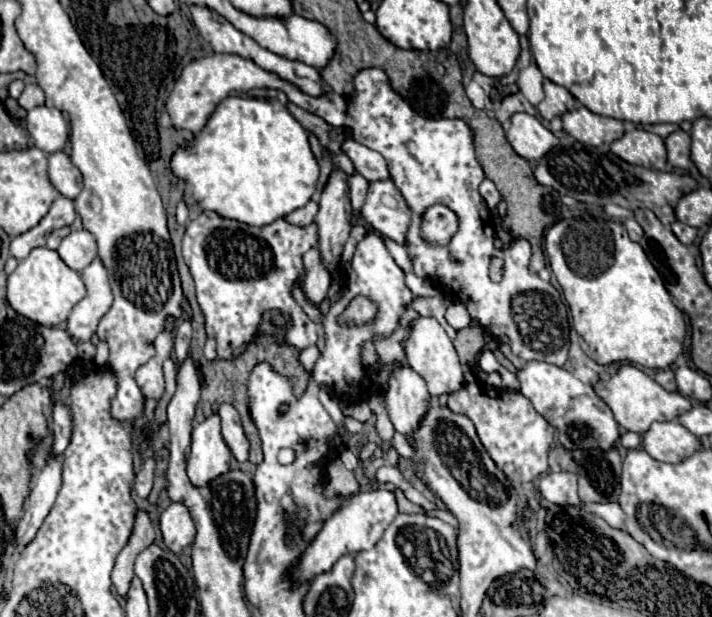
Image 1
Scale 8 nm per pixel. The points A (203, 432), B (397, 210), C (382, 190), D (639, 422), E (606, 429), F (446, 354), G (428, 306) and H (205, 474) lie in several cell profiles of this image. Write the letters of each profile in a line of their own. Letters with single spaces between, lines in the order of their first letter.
A H
B C
D
E
F
G

